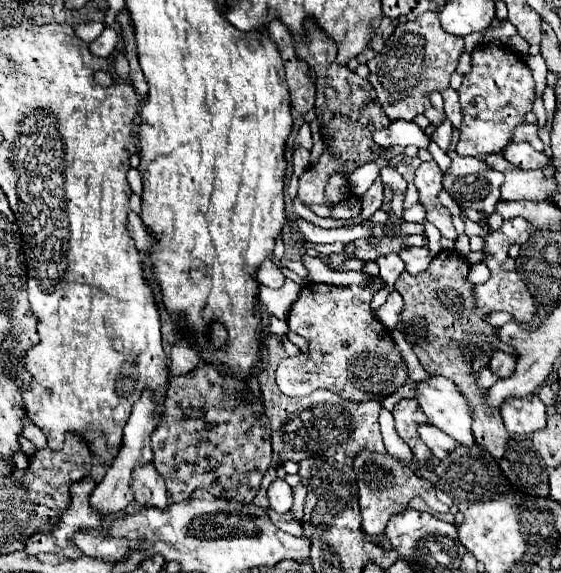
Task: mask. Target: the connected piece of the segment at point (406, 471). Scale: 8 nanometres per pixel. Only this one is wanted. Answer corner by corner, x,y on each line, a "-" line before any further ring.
359,453
359,457
355,457
353,469
357,473
357,487
359,487
359,507
361,507
361,517
363,517
363,533
367,537
371,537
373,541
377,541
377,545
387,551
389,541
383,537
387,521
393,515
399,515
407,509
409,499
413,499
415,495
423,495
423,499
427,501
429,507
433,507
439,513
449,513
449,507
443,505
437,497
435,497
435,489
431,487
431,483
427,479
421,479
415,475
415,469
399,465
391,455
381,455
381,453

